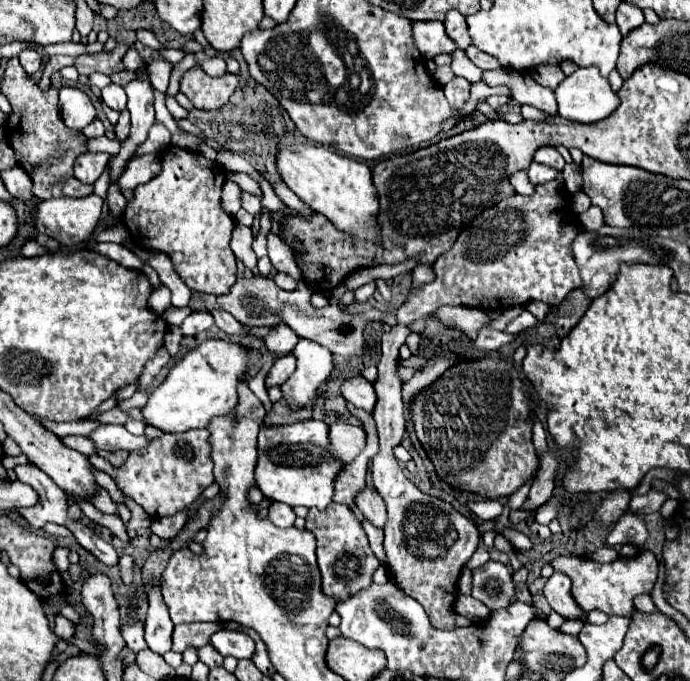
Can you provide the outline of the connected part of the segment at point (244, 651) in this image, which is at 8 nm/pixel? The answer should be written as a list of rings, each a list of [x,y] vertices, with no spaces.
[[[221,628],[211,636],[211,644],[217,648],[221,656],[233,656],[233,658],[251,658],[255,652],[255,642],[245,634],[237,630]]]

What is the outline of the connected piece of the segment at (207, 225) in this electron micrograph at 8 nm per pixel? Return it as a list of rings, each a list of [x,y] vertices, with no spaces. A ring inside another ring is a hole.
[[[169,146],[163,154],[163,170],[147,184],[135,188],[135,198],[127,202],[123,222],[133,244],[145,250],[167,254],[183,278],[197,292],[223,294],[237,280],[235,254],[229,248],[235,220],[221,208],[221,186],[225,170],[199,152]]]

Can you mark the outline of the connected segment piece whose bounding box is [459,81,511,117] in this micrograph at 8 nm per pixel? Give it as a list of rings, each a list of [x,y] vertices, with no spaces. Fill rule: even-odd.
[[[478,82],[472,84],[470,89],[470,98],[465,104],[464,108],[459,111],[461,117],[465,117],[473,112],[474,106],[479,102],[479,100],[486,99],[491,95],[507,95],[510,96],[510,89],[506,86],[487,86],[484,82]]]

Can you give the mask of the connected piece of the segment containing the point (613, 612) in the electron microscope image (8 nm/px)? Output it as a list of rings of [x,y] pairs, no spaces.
[[[645,550],[633,558],[617,558],[609,564],[587,562],[583,558],[567,556],[567,558],[553,558],[551,566],[555,572],[563,572],[573,582],[573,596],[577,604],[585,610],[601,610],[607,616],[631,616],[633,598],[639,594],[649,594],[655,580],[657,580],[657,558],[653,552]]]

